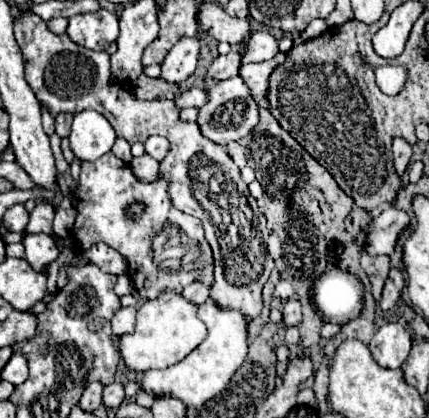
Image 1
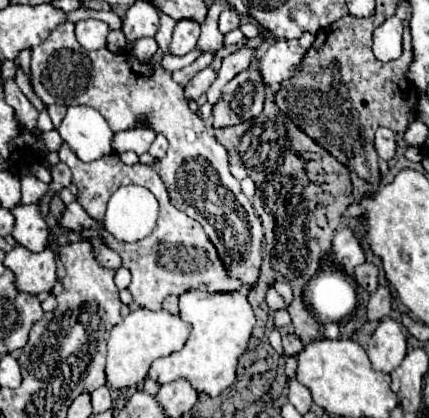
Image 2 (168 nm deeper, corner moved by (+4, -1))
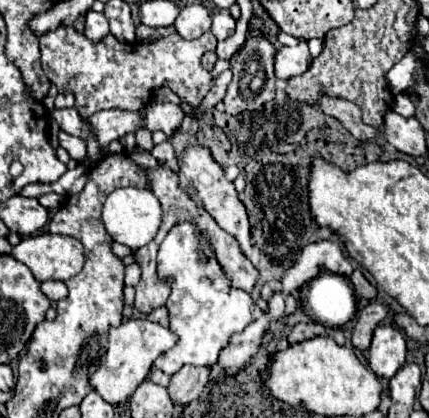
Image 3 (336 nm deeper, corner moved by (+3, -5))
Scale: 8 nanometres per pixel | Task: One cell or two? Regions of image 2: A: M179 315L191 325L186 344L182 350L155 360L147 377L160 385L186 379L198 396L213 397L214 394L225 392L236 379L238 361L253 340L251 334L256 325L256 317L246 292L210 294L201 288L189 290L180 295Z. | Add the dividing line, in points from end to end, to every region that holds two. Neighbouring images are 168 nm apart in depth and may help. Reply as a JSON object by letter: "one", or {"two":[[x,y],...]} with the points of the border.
{"A":"one"}

